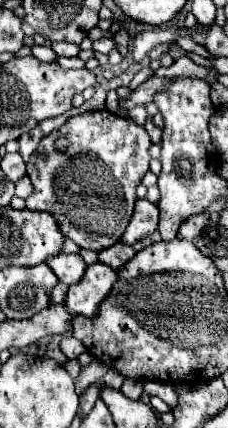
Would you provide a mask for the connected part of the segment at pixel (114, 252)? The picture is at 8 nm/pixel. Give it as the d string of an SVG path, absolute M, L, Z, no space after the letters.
M118 242L118 244L114 244L114 246L100 252L100 262L110 264L110 268L118 270L118 268L122 268L122 264L132 260L134 254L136 254L136 250L132 246L126 246L126 244Z

